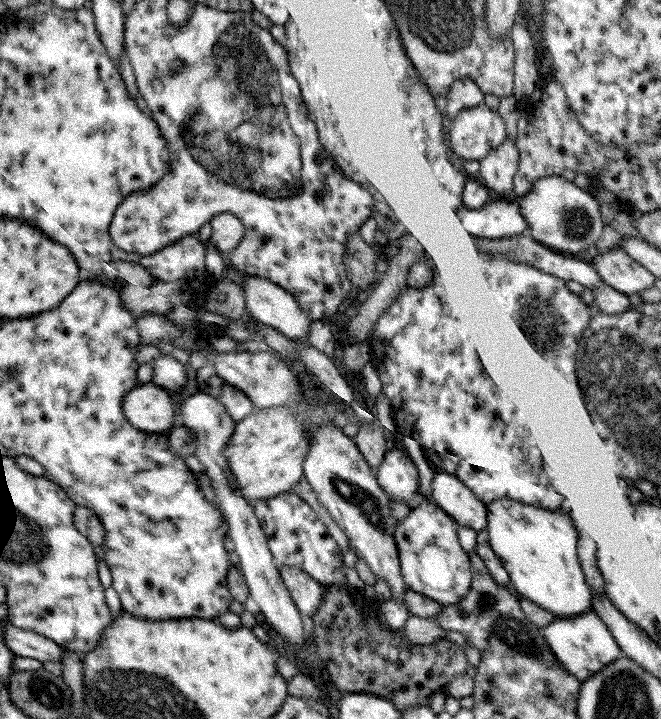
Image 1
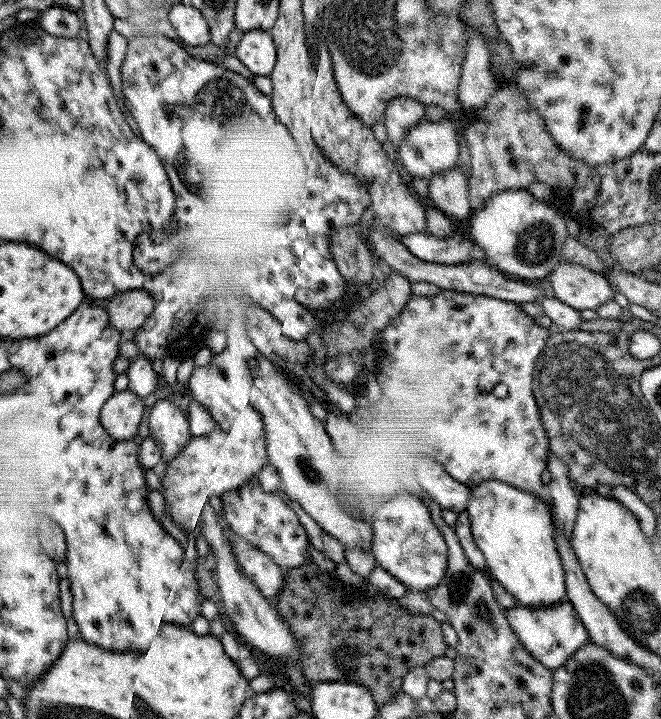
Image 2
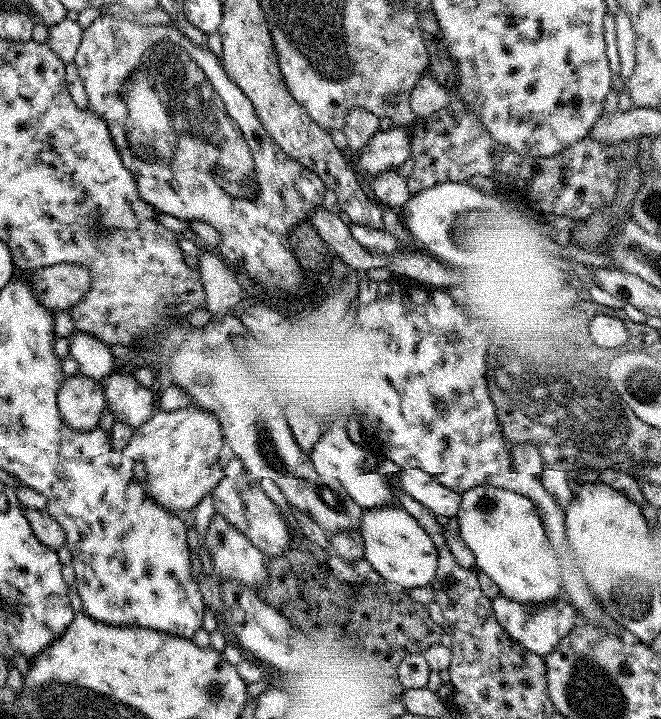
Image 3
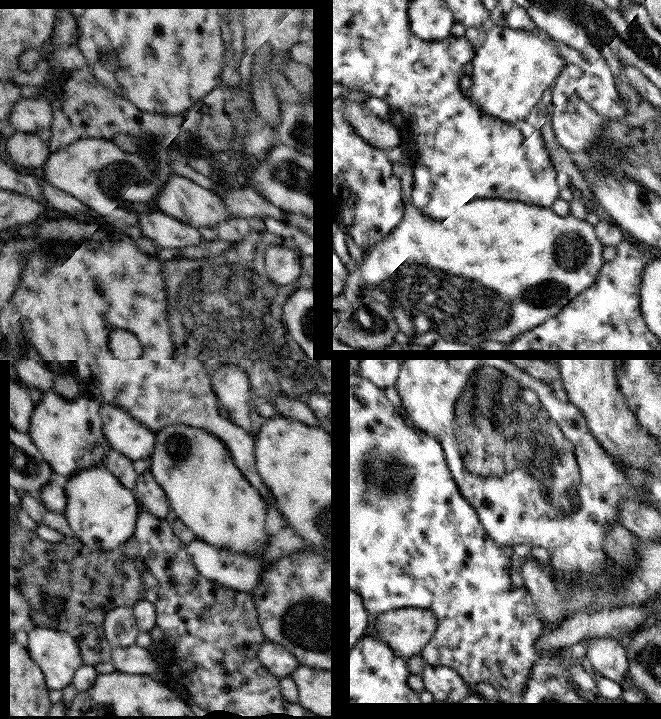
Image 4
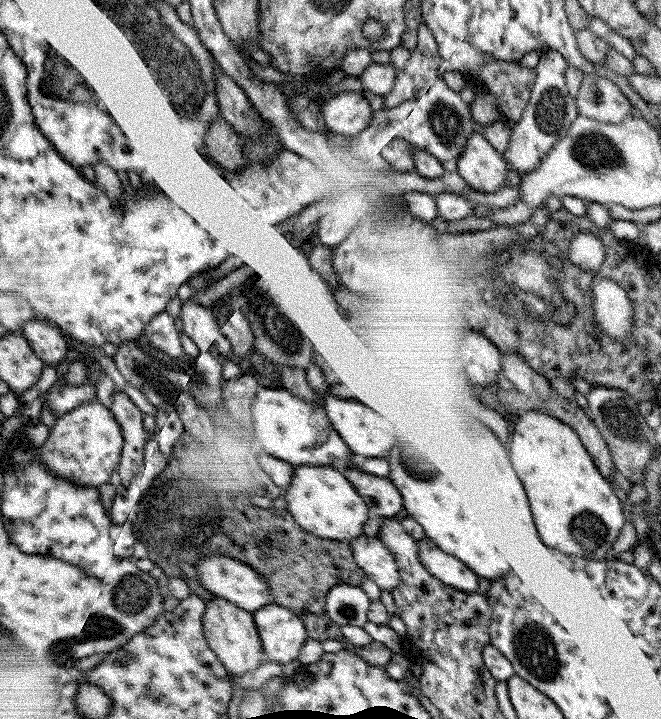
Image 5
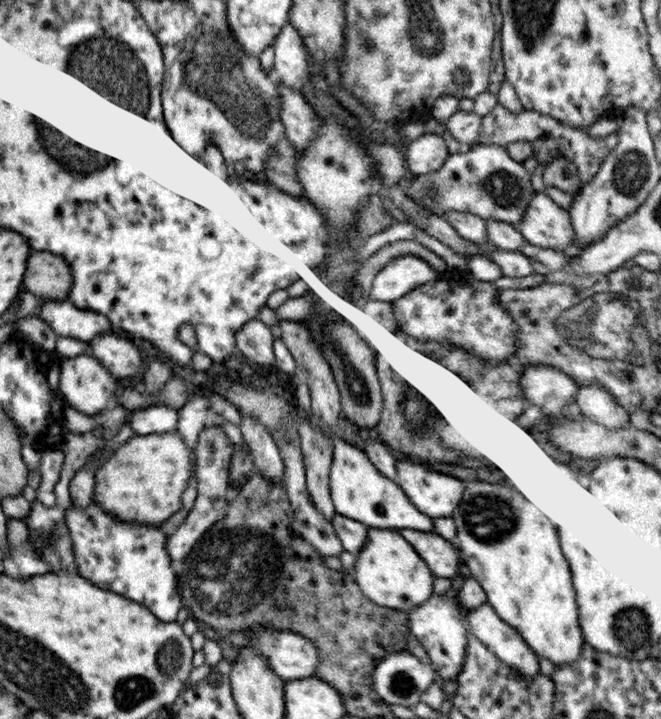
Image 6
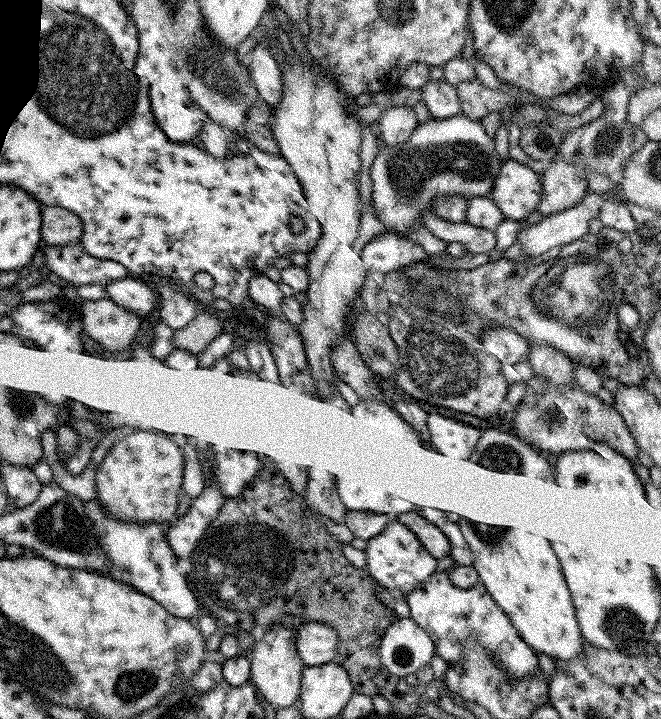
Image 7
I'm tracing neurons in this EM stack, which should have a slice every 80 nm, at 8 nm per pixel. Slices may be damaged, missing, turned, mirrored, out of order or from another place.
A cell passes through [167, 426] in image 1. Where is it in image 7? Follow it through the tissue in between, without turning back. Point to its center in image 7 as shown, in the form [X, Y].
[115, 330]

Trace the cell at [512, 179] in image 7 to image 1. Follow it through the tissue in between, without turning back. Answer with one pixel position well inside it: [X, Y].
[619, 271]

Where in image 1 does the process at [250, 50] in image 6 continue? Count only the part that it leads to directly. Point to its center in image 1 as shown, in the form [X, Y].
[274, 0]

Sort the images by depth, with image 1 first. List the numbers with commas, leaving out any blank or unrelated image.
1, 2, 3, 4, 5, 6, 7

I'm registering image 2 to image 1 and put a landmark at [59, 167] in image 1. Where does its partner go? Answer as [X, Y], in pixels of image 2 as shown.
[78, 200]

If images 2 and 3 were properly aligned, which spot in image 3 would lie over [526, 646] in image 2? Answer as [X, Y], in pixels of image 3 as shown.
[518, 633]

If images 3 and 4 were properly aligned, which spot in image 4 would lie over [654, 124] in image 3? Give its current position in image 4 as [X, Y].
[294, 65]

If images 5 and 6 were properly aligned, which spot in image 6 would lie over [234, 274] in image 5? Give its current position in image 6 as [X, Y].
[333, 280]

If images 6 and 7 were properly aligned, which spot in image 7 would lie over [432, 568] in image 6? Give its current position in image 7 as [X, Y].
[433, 552]

